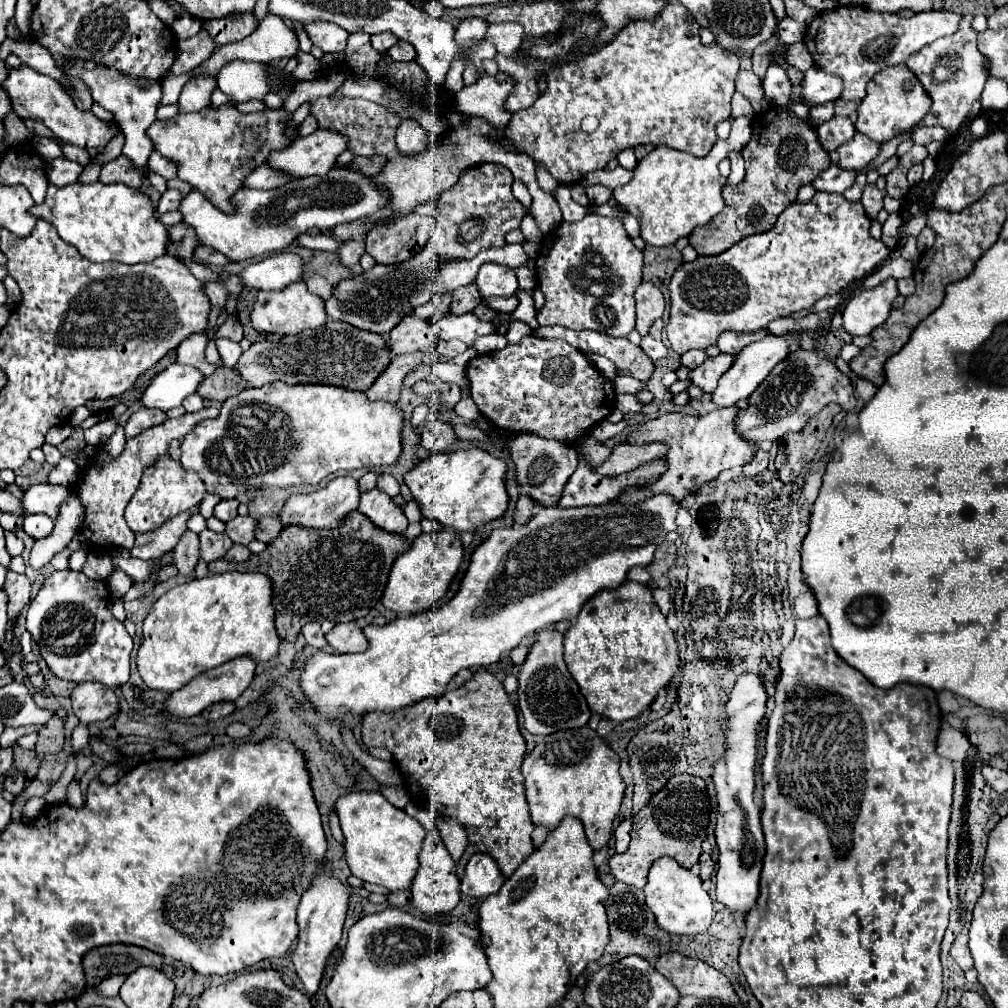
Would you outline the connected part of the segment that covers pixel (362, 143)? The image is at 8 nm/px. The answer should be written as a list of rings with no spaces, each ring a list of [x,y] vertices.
[[[320,97],[312,101],[312,115],[318,119],[318,127],[322,129],[334,129],[344,133],[348,141],[348,149],[354,155],[396,155],[396,143],[394,135],[400,125],[400,117],[386,111],[382,105],[366,101],[366,99],[340,99],[334,101],[330,97]]]

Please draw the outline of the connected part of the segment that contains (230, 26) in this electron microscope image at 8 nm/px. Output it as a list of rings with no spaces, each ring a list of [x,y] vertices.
[[[230,15],[222,19],[212,19],[202,23],[202,29],[208,29],[208,35],[216,45],[226,45],[248,37],[256,29],[254,15]]]

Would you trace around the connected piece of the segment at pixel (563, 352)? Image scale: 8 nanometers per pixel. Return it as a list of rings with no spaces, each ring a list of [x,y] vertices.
[[[524,337],[518,345],[508,345],[500,351],[474,357],[466,367],[470,381],[470,395],[480,413],[486,415],[496,427],[512,433],[536,433],[554,437],[564,443],[574,443],[576,437],[596,425],[614,409],[614,387],[586,357],[572,345],[560,339]]]

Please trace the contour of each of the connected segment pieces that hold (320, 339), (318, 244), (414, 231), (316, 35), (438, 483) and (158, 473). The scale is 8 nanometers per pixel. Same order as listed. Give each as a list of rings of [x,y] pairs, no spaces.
[[[328,319],[324,327],[316,331],[286,335],[280,339],[280,343],[252,343],[250,349],[242,353],[234,369],[240,373],[240,377],[244,377],[248,387],[262,387],[266,383],[284,381],[288,385],[326,383],[366,391],[374,383],[374,379],[386,369],[390,359],[392,355],[380,335],[356,329],[342,321]]]
[[[303,233],[297,238],[298,245],[314,250],[338,252],[340,242],[337,242],[333,237],[319,233],[312,236],[308,233]]]
[[[410,213],[400,219],[376,223],[366,237],[366,253],[378,263],[402,263],[420,253],[434,229],[434,217]]]
[[[314,21],[306,25],[306,33],[314,45],[318,45],[324,53],[342,53],[346,49],[348,31],[340,29],[338,25]]]
[[[470,445],[468,449],[430,455],[410,469],[404,481],[418,501],[424,517],[456,531],[474,531],[488,521],[500,519],[508,511],[510,497],[506,493],[506,471],[508,465],[496,455]]]
[[[164,455],[164,457],[158,457],[152,465],[144,469],[144,477],[138,485],[138,491],[130,499],[124,517],[126,517],[128,527],[134,533],[146,533],[146,531],[160,527],[164,521],[178,515],[180,511],[186,511],[198,505],[204,499],[204,495],[206,495],[206,489],[200,477],[196,477],[196,473],[192,473],[190,469],[180,467],[178,459]]]

